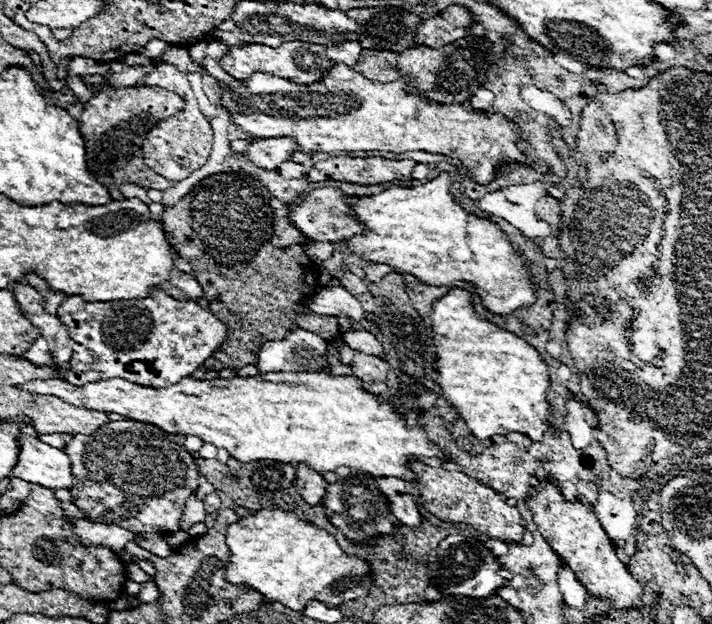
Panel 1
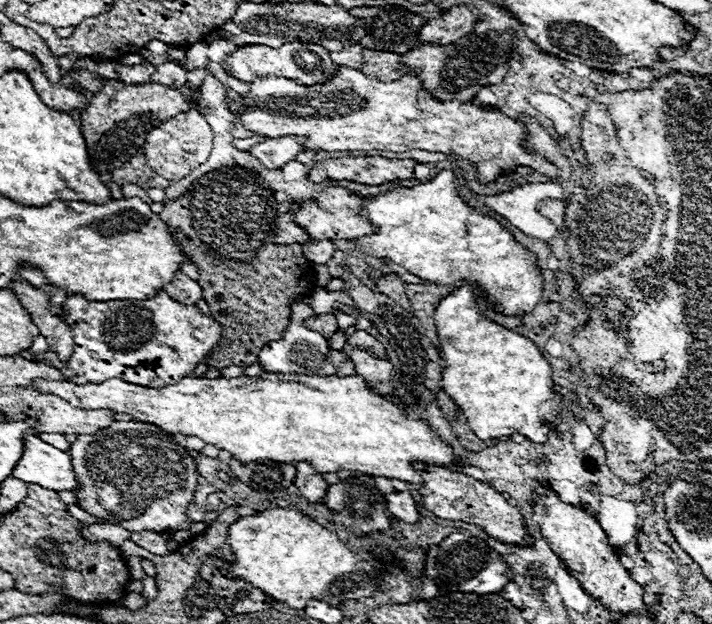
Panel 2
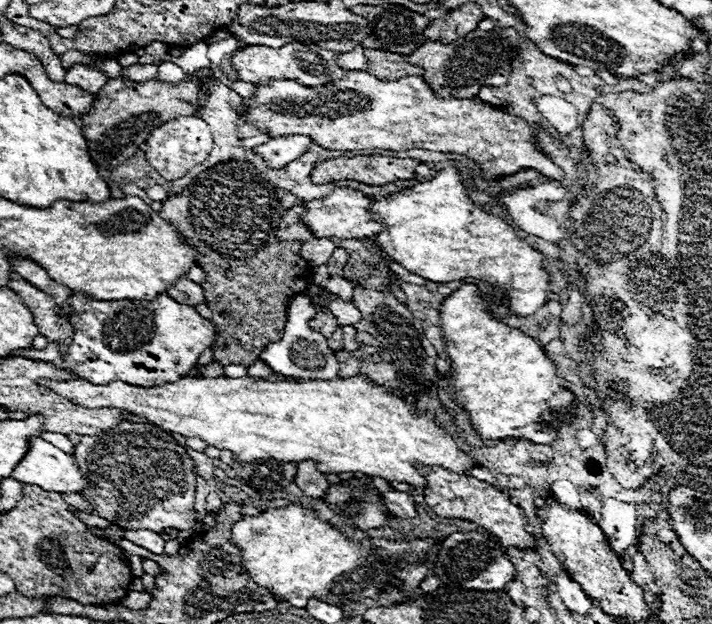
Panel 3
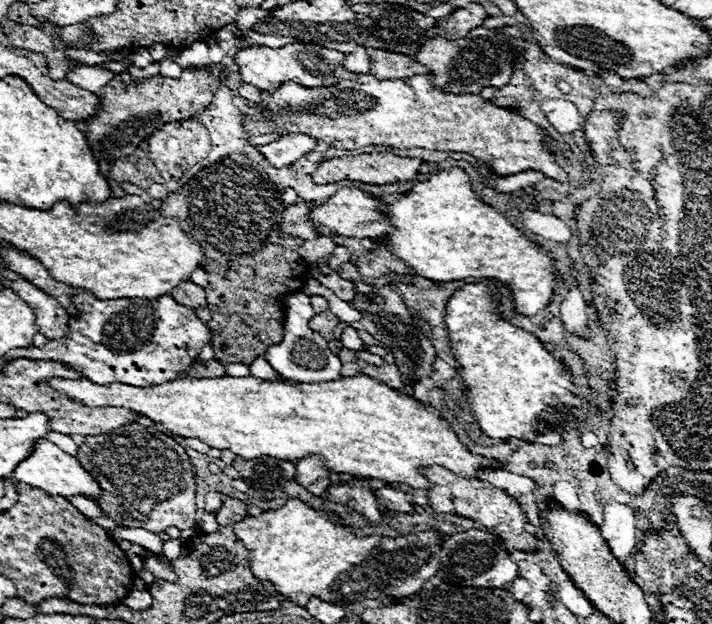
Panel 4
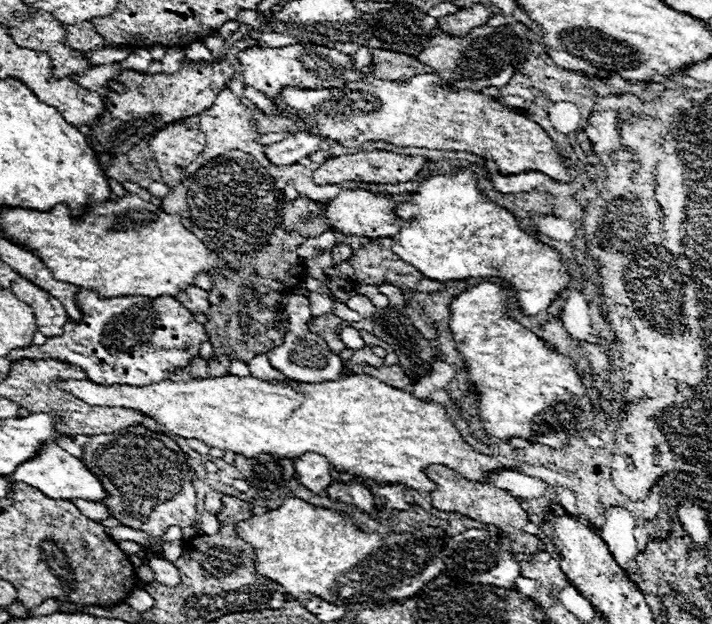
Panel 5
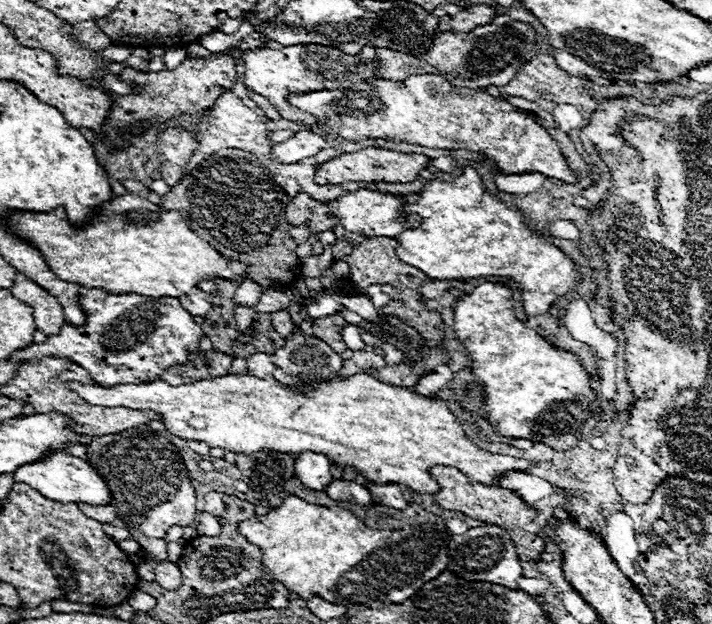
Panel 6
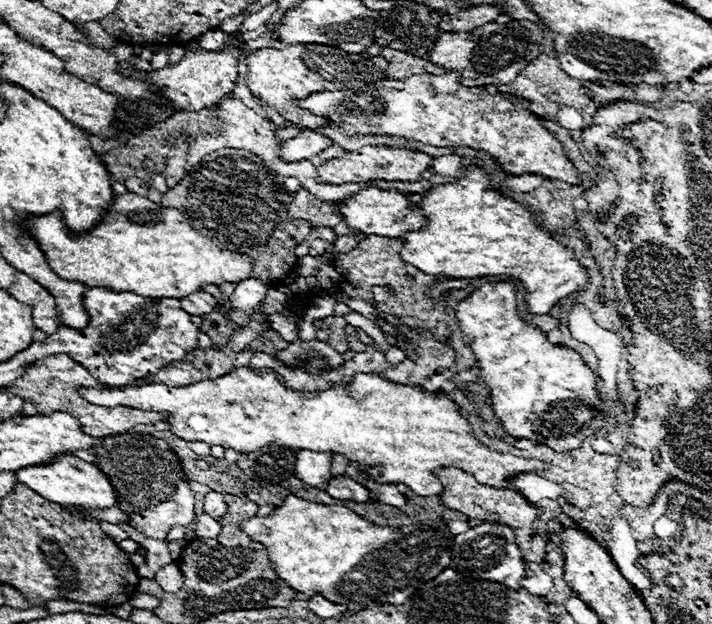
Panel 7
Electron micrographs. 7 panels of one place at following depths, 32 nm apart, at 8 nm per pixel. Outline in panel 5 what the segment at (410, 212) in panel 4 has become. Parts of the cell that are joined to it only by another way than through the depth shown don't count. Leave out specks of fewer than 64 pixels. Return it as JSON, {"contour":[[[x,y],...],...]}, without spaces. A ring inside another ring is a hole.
{"contour":[[[454,170],[450,178],[430,176],[426,182],[420,184],[416,192],[400,200],[396,214],[400,218],[402,230],[392,238],[396,242],[392,248],[394,254],[402,262],[418,268],[430,280],[448,282],[448,280],[466,280],[480,276],[504,278],[516,290],[518,304],[526,316],[536,316],[544,312],[572,282],[572,276],[562,256],[548,244],[540,242],[536,236],[530,236],[510,210],[488,200],[488,196],[484,196],[482,190],[478,188],[474,172],[470,170],[466,172]]]}

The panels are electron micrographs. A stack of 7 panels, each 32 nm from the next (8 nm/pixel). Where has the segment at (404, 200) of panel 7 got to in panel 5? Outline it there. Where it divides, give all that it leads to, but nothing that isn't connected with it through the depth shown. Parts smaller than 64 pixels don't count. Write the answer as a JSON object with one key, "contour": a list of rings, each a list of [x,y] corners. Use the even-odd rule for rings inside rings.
{"contour":[[[342,190],[334,200],[328,200],[324,210],[324,216],[330,222],[330,230],[342,230],[344,234],[354,234],[354,236],[366,236],[366,238],[382,238],[388,236],[392,238],[398,234],[398,216],[394,214],[394,206],[398,206],[396,200],[390,196],[374,194],[370,190]]]}

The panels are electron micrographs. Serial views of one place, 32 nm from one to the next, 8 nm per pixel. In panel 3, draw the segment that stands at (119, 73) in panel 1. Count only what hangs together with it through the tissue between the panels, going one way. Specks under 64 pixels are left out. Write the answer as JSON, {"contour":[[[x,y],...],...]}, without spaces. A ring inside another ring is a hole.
{"contour":[[[146,64],[146,66],[126,66],[122,70],[122,76],[128,76],[130,80],[150,80],[158,74],[158,66],[156,64]]]}

